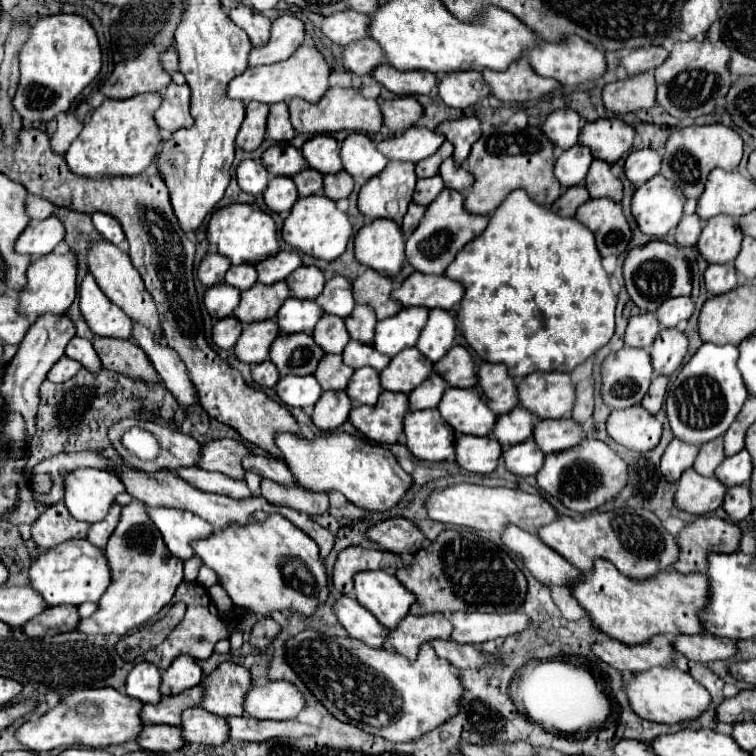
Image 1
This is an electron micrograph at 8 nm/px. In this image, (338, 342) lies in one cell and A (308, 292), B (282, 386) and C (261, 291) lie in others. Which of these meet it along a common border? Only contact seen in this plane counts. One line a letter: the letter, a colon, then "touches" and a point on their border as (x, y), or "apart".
A: apart
B: apart
C: apart

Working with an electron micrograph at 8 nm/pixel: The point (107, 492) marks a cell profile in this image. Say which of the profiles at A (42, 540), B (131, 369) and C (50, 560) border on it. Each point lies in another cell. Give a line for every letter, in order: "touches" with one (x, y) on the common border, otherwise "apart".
A: touches (72, 515)
B: apart
C: apart

